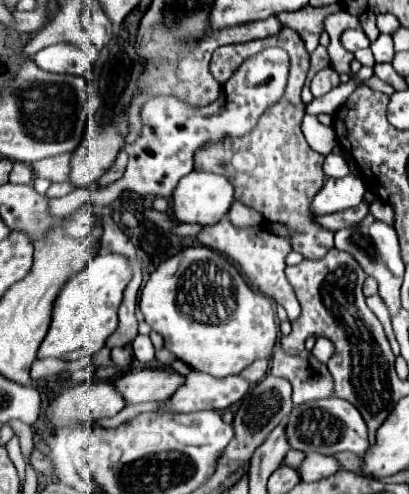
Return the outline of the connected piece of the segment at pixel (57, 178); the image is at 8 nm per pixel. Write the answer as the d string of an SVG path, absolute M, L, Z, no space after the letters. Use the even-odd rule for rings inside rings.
M58 154L50 156L38 162L30 164L34 174L38 178L46 178L50 182L66 182L68 180L68 166L70 166L70 154Z

